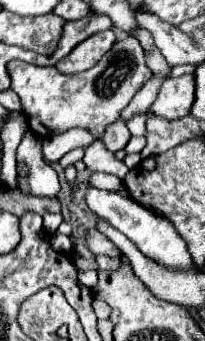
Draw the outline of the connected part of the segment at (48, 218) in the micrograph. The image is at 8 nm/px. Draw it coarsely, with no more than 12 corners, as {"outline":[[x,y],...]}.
{"outline":[[46,213],[43,228],[49,235],[62,223],[61,213]]}

